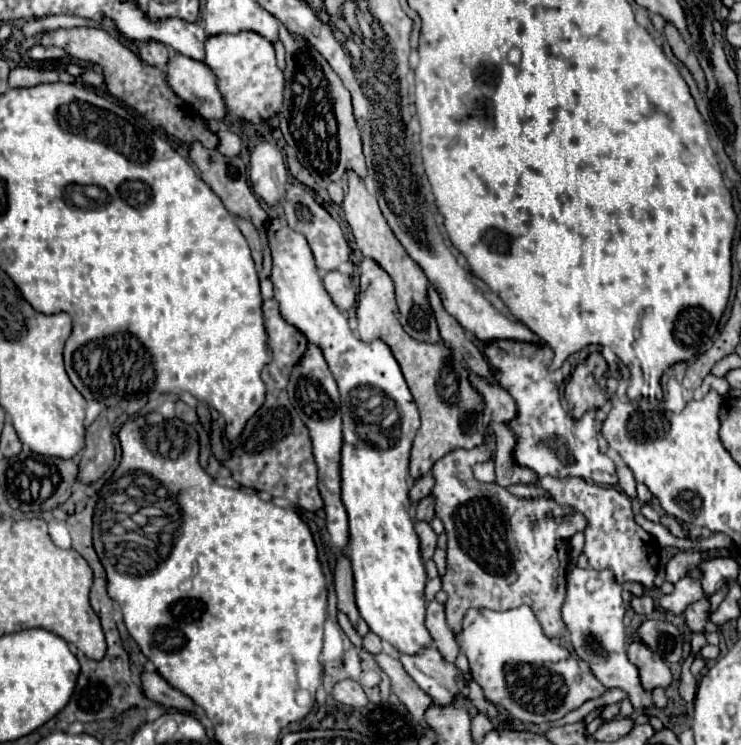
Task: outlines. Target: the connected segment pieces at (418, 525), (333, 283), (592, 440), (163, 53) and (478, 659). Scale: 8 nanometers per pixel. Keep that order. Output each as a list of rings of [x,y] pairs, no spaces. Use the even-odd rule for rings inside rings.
[[[417,520],[415,522],[415,530],[419,534],[419,540],[421,540],[421,554],[423,554],[423,560],[429,560],[437,548],[437,534],[433,532],[431,524],[429,522],[421,522]]]
[[[327,272],[325,278],[325,288],[329,292],[329,296],[333,298],[333,302],[341,308],[341,310],[351,310],[357,302],[357,292],[355,288],[351,286],[351,278],[347,274],[341,274],[341,272]]]
[[[497,340],[487,344],[485,356],[495,368],[495,378],[501,388],[505,388],[517,402],[519,414],[511,422],[511,428],[519,440],[513,452],[517,464],[535,470],[539,476],[579,476],[583,480],[593,480],[599,486],[617,484],[617,468],[613,458],[601,454],[597,446],[599,426],[593,412],[585,412],[585,416],[573,420],[561,404],[559,384],[549,370],[553,360],[553,350],[549,346]]]
[[[149,40],[149,42],[143,42],[139,46],[139,56],[143,62],[151,64],[151,66],[159,66],[163,68],[169,60],[169,48],[157,40]]]
[[[529,606],[505,612],[469,610],[463,620],[463,632],[455,638],[467,654],[471,674],[481,684],[485,698],[495,706],[503,706],[513,718],[525,724],[561,720],[607,690],[591,672],[581,672],[579,662],[567,648],[543,634]]]

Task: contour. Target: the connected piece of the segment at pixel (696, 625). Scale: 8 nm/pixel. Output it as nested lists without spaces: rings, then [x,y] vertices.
[[[707,598],[691,604],[691,606],[685,608],[685,612],[683,612],[685,624],[687,624],[693,632],[713,632],[713,630],[717,630],[717,626],[707,618],[707,610],[709,610],[709,600],[707,600]]]

